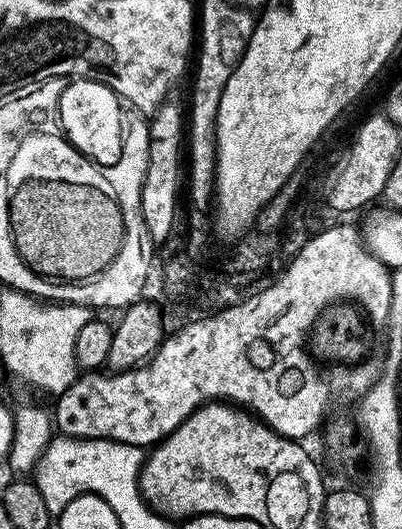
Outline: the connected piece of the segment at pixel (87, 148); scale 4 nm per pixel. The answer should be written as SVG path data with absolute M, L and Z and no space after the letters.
M91 78L70 79L69 84L60 94L55 112L57 117L59 116L59 122L64 130L62 130L64 137L75 149L82 152L83 155L90 158L94 164L101 168L110 170L109 168L118 167L125 129L125 112L119 95L115 94L108 85L93 81Z

